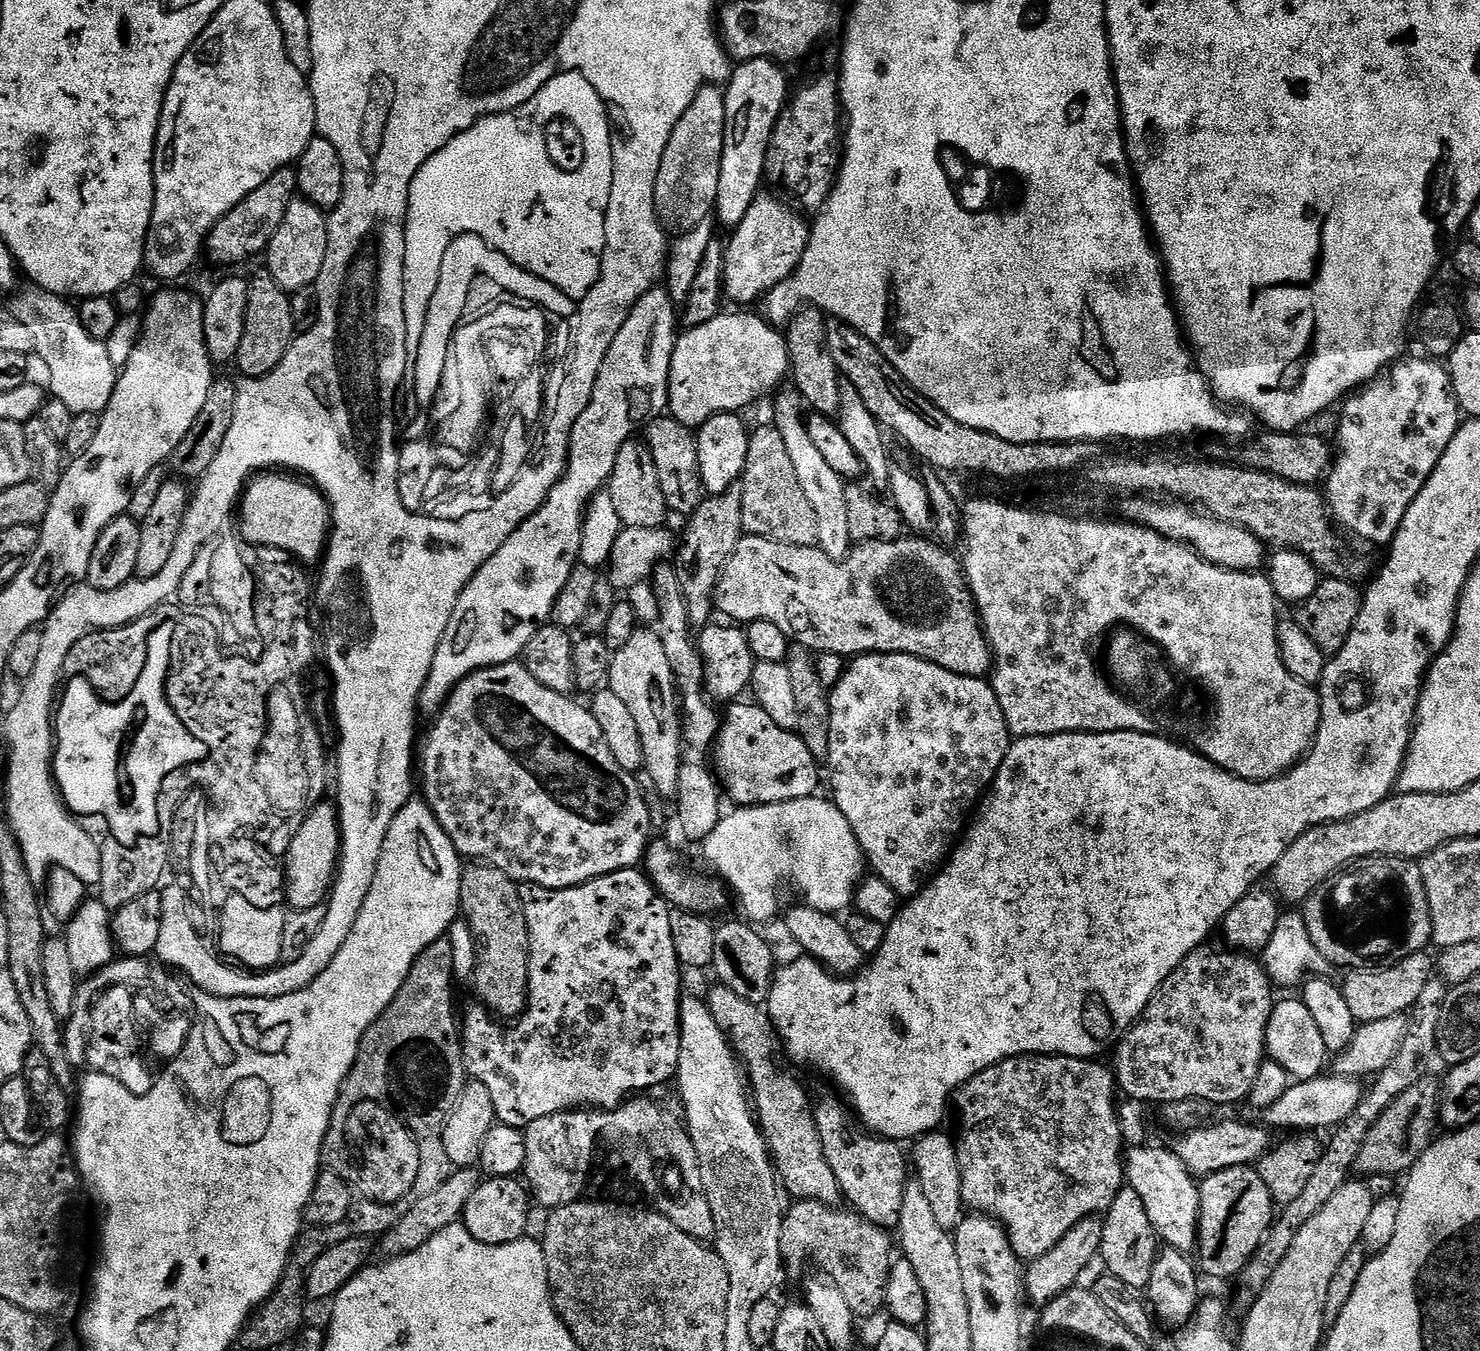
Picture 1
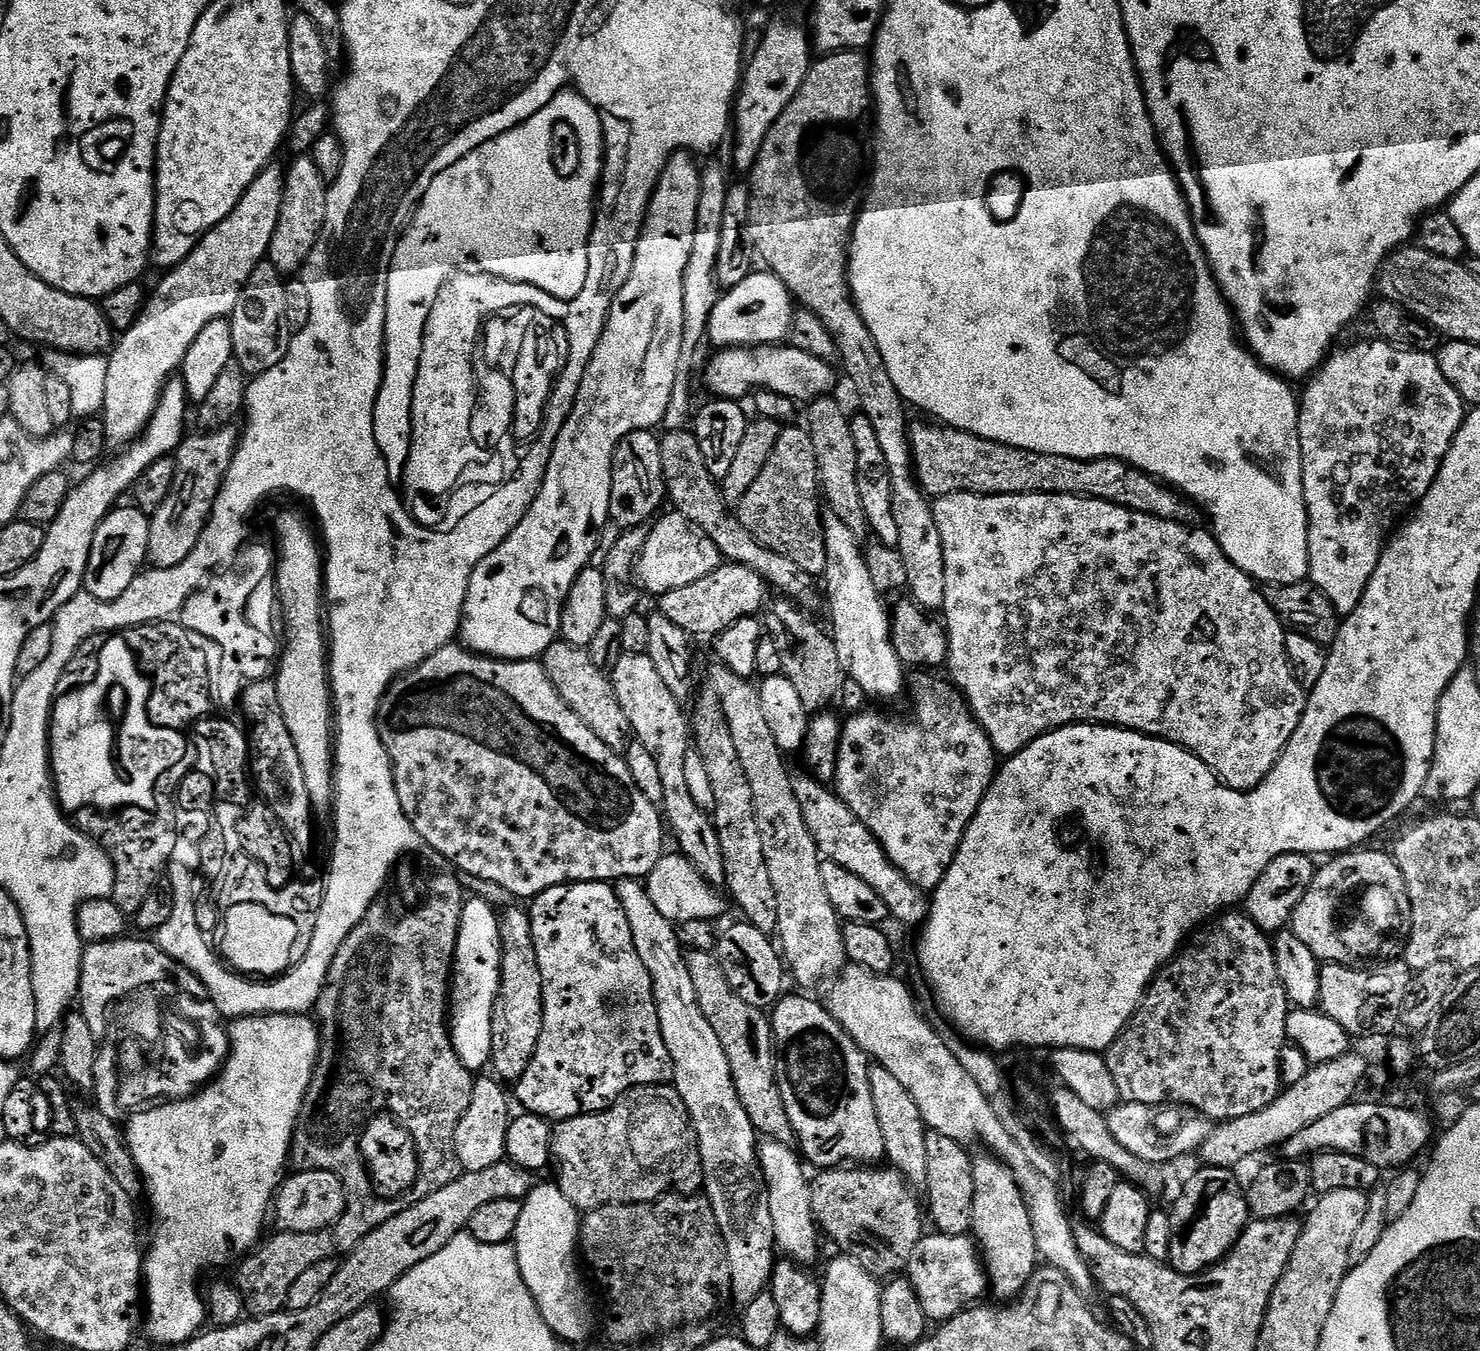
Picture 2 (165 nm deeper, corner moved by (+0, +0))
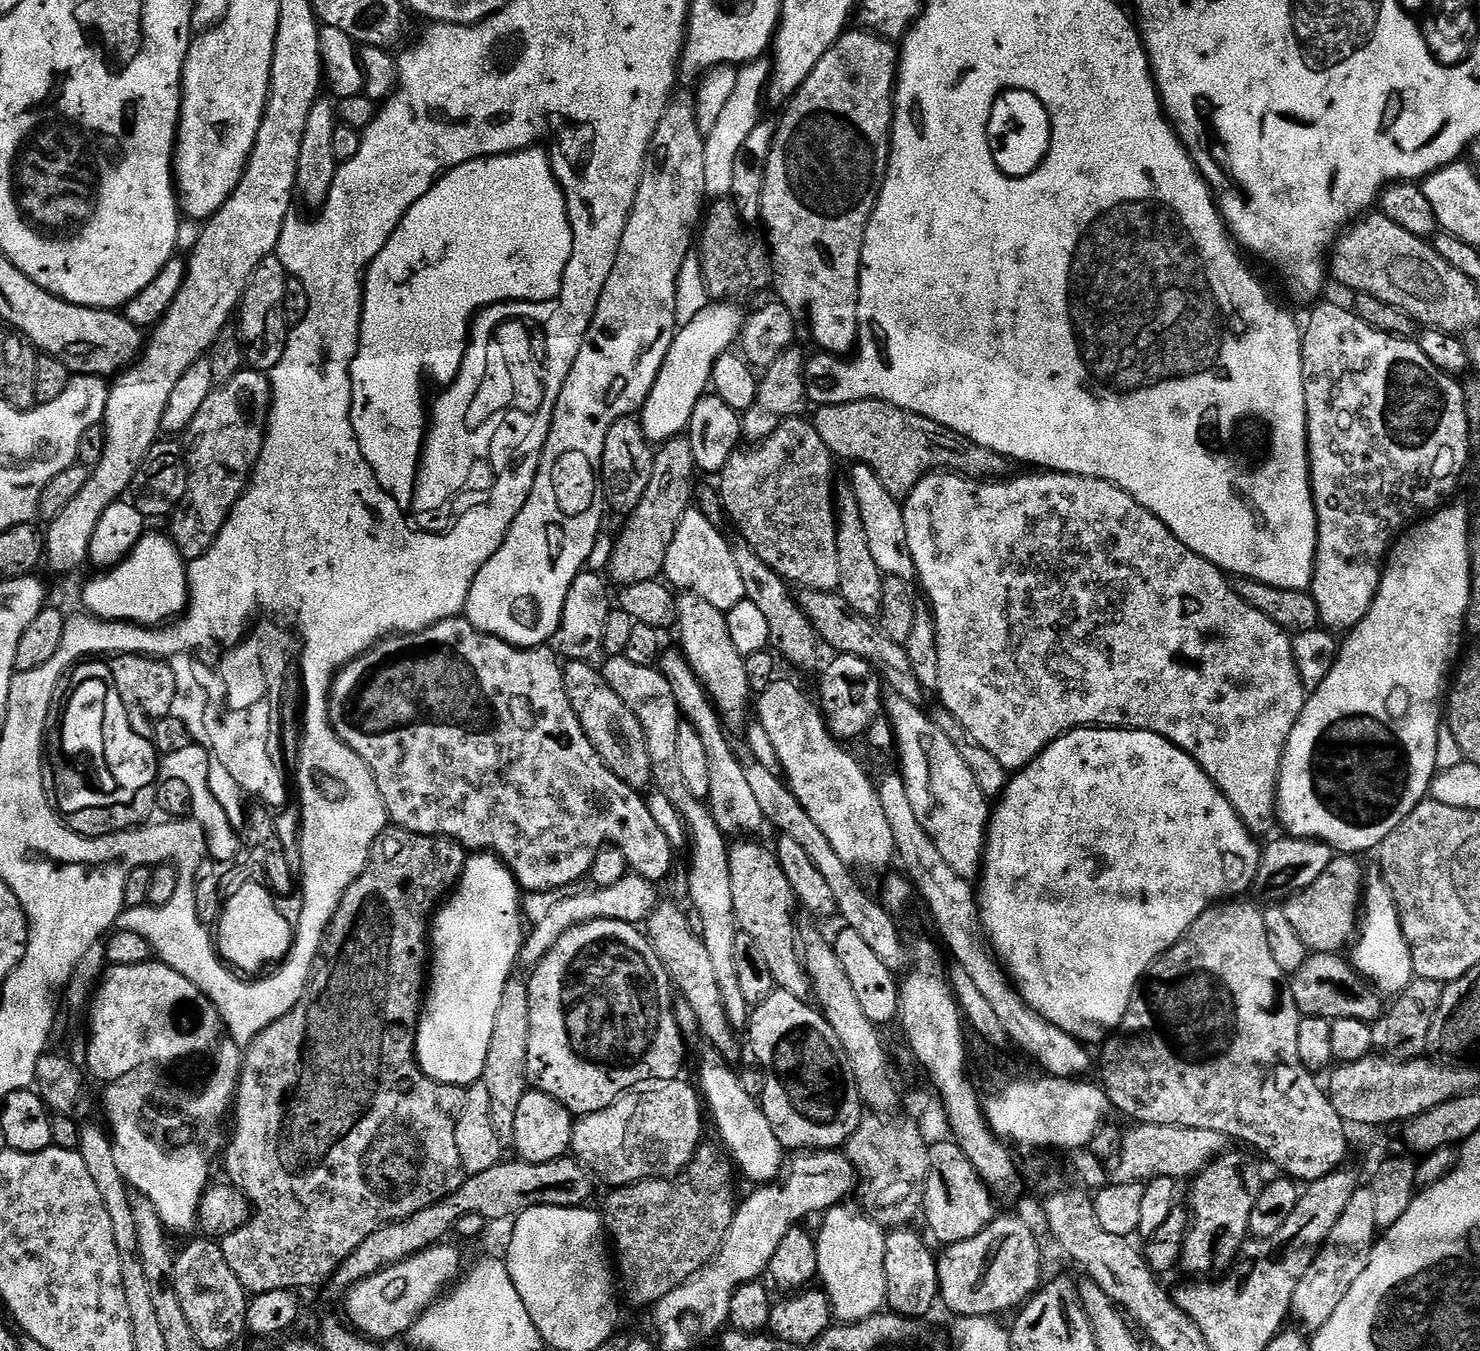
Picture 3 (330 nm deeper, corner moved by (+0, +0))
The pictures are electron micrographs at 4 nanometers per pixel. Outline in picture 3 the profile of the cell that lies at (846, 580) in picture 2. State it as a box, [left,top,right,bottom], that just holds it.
[886,698,990,882]

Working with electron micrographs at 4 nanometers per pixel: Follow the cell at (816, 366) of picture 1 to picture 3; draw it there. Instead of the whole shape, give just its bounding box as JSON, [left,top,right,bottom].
[834,487,885,618]

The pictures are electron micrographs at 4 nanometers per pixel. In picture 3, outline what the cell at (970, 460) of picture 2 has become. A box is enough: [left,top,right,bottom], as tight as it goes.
[810,400,1010,498]

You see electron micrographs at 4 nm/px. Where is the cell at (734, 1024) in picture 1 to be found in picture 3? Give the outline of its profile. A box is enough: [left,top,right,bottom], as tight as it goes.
[646,903,740,1062]

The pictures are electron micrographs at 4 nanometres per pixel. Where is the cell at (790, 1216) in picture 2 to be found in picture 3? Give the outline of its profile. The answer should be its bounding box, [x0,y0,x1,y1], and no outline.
[699,1050,786,1186]

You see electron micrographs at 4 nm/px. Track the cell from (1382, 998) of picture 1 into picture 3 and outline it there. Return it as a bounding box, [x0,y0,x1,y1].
[1290,952,1382,1022]

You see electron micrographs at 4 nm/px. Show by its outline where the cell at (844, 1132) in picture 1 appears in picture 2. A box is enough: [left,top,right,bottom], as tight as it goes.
[770,995,885,1170]

